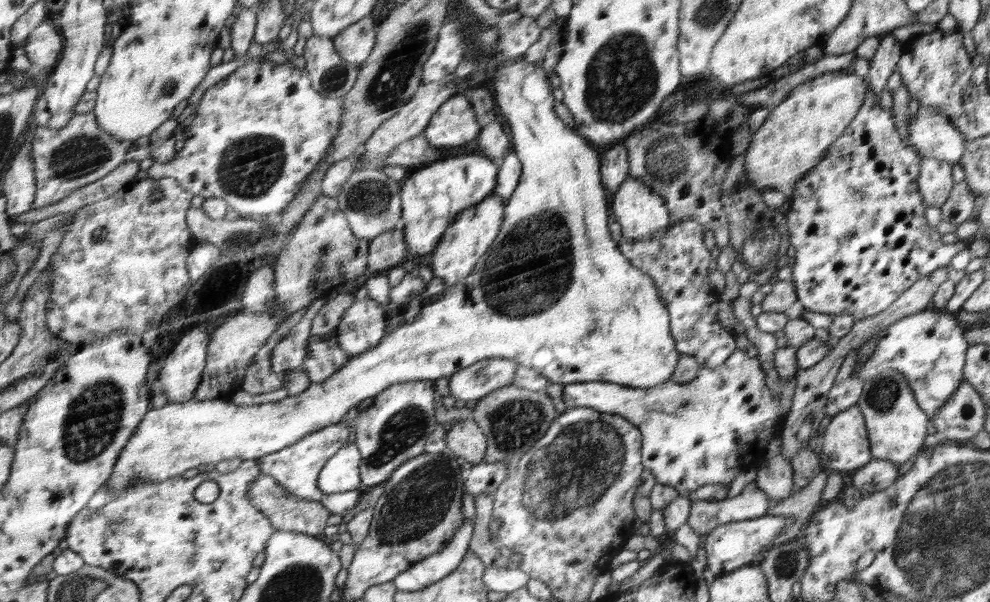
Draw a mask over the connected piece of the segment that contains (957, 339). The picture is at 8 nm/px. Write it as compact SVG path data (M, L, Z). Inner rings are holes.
M929 307L911 316L902 318L878 334L878 344L874 354L852 373L862 377L864 382L876 378L884 369L896 369L904 375L915 393L916 403L934 418L944 407L944 403L956 394L963 382L963 370L966 366L967 350L970 344L964 339L966 333L959 326L955 314Z

